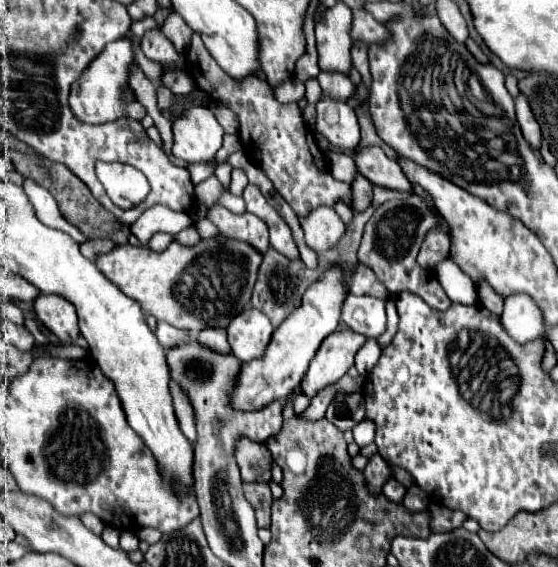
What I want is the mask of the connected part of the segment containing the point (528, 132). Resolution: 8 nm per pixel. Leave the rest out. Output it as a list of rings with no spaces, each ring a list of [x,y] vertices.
[[[518,94],[516,96],[516,118],[518,118],[518,124],[522,128],[522,134],[524,138],[528,140],[528,144],[538,150],[540,146],[540,126],[528,106],[528,98],[524,98],[524,94]]]

